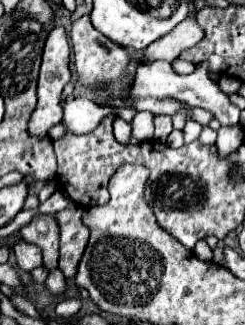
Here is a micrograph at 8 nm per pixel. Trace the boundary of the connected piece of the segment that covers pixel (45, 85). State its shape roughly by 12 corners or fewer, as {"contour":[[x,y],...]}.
{"contour":[[64,27],[46,39],[38,77],[38,105],[28,123],[46,137],[62,121],[60,93],[70,81]]}

